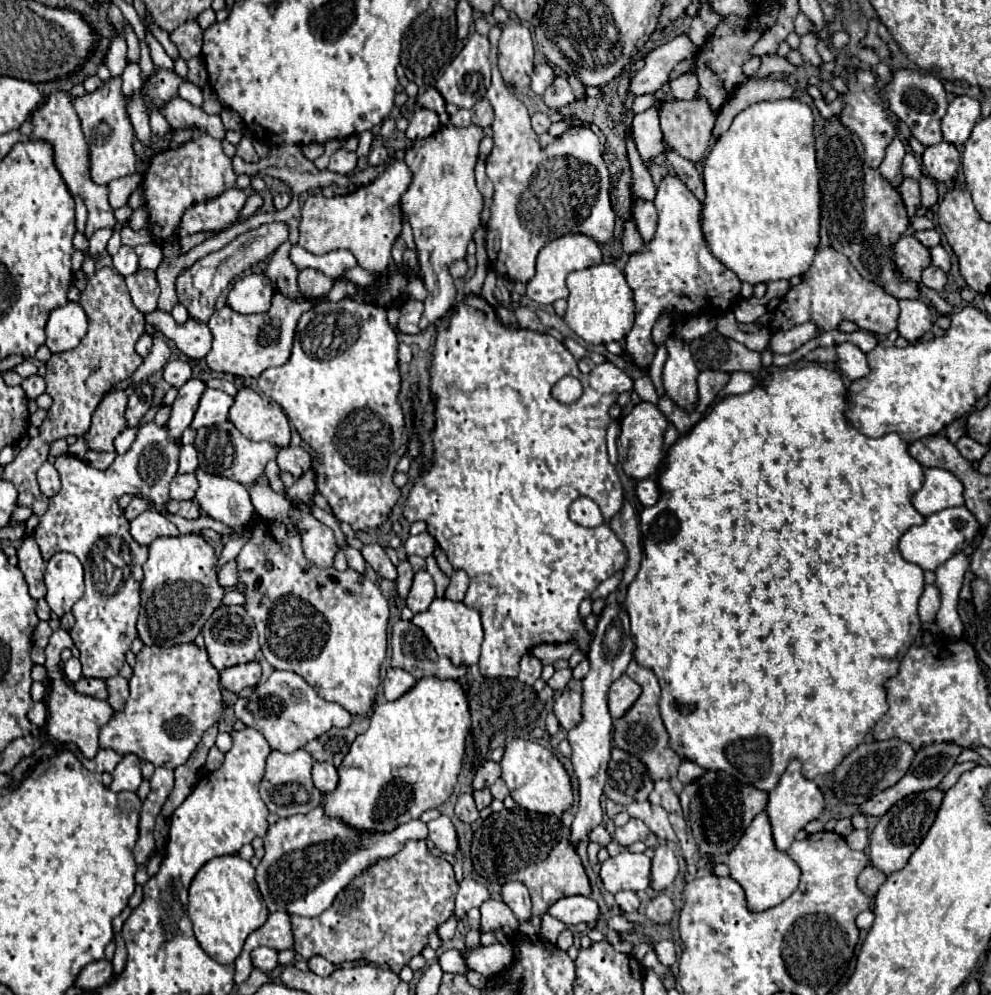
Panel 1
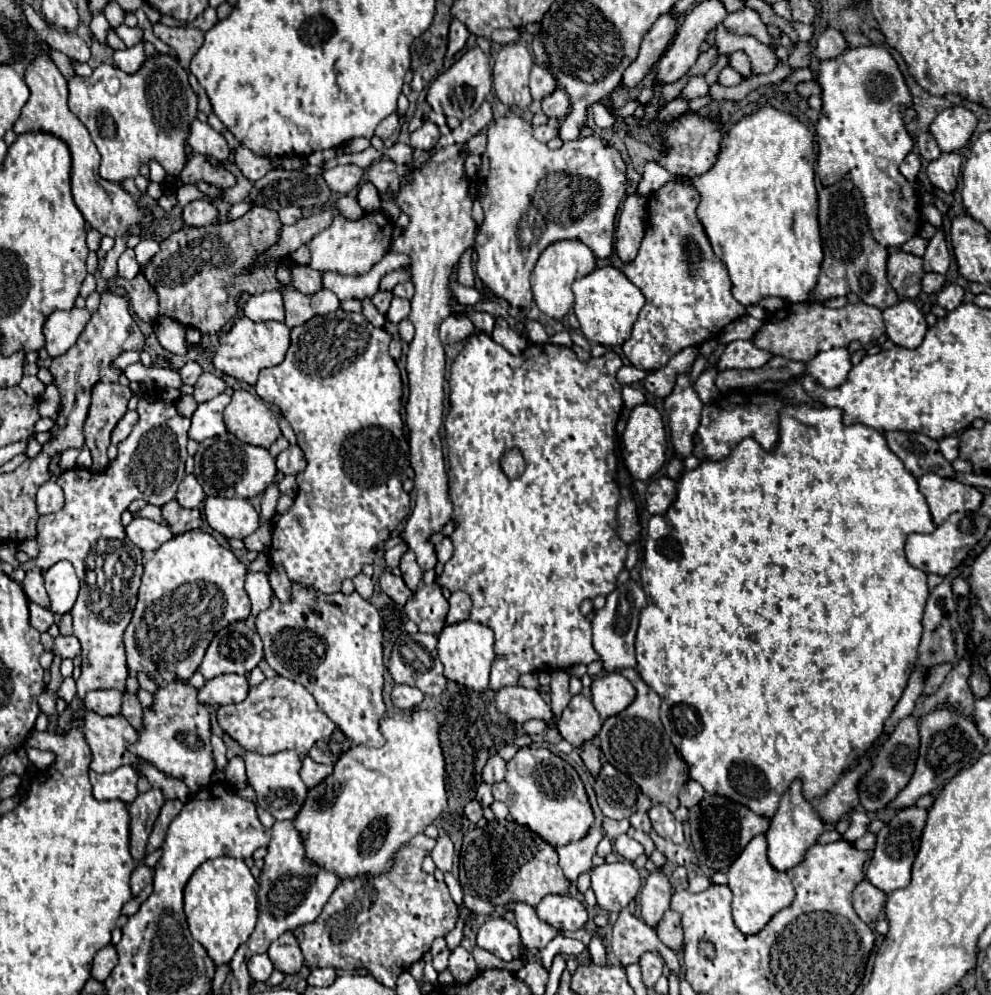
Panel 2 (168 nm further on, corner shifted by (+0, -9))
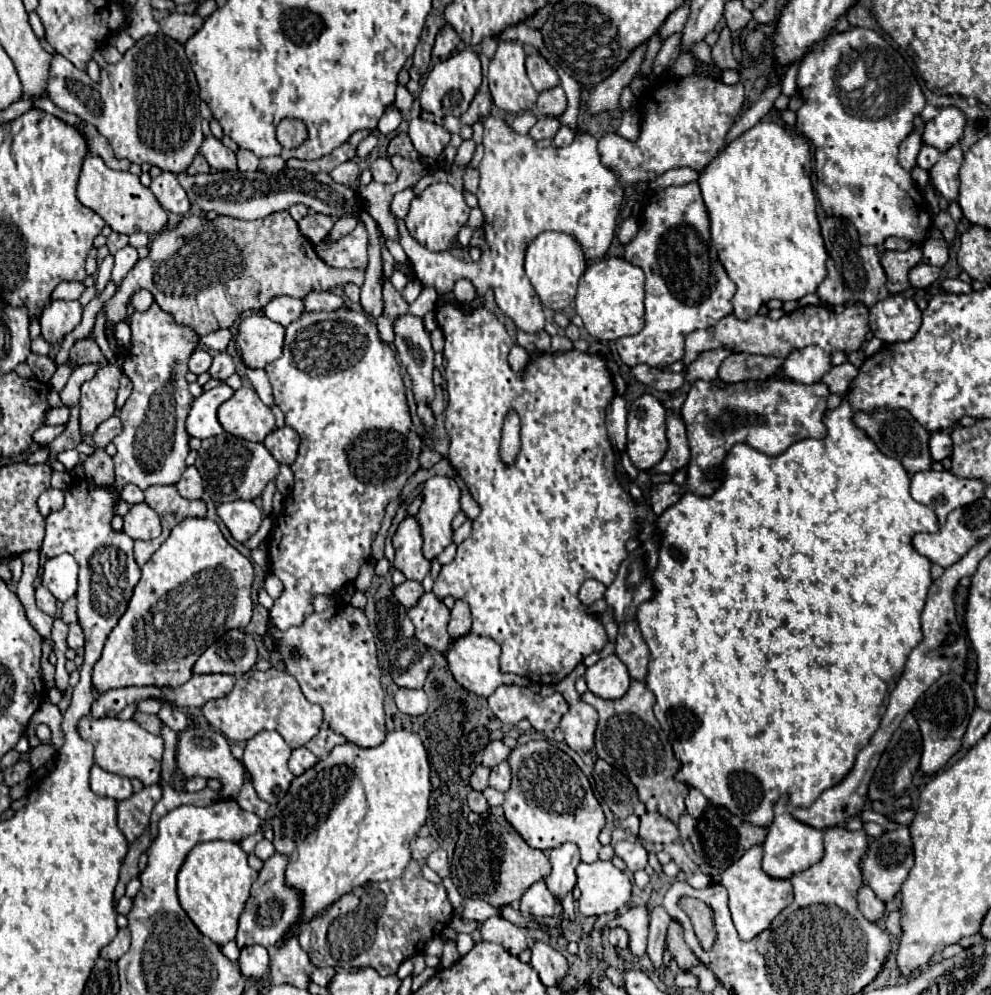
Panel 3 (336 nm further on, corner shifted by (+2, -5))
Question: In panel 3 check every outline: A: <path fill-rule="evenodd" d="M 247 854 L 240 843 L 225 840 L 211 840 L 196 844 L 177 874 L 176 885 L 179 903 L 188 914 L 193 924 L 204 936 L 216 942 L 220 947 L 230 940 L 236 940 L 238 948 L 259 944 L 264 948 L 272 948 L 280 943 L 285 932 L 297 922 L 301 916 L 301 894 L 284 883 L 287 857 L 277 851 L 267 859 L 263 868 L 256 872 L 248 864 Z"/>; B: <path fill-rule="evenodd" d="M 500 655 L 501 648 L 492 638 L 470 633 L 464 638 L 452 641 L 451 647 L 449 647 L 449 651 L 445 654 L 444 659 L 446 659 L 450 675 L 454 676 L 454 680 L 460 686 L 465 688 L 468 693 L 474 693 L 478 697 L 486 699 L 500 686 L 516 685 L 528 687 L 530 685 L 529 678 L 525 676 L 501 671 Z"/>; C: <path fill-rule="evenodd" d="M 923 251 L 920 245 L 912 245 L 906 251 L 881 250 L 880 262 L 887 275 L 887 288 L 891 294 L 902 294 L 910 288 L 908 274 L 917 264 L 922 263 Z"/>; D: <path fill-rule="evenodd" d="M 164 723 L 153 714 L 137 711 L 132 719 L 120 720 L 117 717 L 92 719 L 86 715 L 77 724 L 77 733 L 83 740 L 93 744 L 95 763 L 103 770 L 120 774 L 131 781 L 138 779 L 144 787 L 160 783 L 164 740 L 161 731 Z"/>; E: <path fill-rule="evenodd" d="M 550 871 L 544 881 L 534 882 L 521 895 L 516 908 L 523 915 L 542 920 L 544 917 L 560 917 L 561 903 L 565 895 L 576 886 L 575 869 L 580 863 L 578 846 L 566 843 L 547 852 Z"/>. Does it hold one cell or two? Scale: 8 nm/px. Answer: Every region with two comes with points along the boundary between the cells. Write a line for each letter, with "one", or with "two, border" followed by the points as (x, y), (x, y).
A: two, border (258, 872), (249, 890), (244, 908), (238, 915), (234, 938)
B: one
C: one
D: two, border (131, 719), (134, 719), (151, 733), (159, 735)
E: two, border (544, 881), (545, 887), (560, 904)

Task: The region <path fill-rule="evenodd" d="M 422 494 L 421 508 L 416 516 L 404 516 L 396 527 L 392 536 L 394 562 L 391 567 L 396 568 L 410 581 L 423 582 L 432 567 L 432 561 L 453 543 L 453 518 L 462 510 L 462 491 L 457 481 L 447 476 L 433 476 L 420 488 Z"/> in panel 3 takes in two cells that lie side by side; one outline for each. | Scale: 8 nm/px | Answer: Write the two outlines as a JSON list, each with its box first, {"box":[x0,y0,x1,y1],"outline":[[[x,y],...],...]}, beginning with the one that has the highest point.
[{"box":[417,476,462,561],"outline":[[[433,476],[427,479],[427,481],[420,488],[422,494],[421,508],[417,512],[417,521],[420,524],[421,534],[423,536],[423,555],[429,561],[437,559],[437,556],[453,543],[453,528],[451,525],[453,518],[457,516],[458,512],[462,510],[461,497],[462,491],[457,481],[454,481],[447,476]]]},{"box":[392,516,432,582],"outline":[[[404,516],[392,536],[394,562],[396,568],[410,581],[423,582],[432,567],[422,551],[423,536],[416,516]]]}]

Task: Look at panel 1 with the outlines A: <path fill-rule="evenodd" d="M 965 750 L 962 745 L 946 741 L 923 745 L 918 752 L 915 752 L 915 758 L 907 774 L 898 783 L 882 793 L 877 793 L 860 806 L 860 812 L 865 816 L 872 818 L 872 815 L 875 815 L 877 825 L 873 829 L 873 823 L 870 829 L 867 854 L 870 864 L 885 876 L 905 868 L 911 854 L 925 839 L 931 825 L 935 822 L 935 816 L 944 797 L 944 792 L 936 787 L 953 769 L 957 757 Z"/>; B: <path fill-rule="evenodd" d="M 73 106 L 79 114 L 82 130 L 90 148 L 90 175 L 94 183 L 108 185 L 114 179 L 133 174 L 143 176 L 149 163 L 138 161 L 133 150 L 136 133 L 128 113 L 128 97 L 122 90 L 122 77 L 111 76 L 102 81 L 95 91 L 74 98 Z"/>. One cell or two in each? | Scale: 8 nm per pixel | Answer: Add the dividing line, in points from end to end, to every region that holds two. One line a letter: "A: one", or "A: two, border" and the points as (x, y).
A: two, border (935, 788), (928, 788), (921, 792), (908, 794), (895, 802), (876, 819)
B: one

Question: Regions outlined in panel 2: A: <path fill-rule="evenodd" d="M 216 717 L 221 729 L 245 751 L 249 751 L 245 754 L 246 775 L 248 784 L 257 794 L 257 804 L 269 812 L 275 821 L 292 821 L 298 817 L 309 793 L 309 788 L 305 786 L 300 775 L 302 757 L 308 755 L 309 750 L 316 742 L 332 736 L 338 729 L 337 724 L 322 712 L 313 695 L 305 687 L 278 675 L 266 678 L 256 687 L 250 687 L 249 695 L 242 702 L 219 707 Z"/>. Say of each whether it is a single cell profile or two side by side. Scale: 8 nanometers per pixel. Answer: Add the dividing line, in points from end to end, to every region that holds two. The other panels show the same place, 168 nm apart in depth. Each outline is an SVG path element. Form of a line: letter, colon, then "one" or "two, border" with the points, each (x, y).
A: two, border (249, 752), (254, 751), (264, 755), (285, 749), (293, 749), (301, 757)

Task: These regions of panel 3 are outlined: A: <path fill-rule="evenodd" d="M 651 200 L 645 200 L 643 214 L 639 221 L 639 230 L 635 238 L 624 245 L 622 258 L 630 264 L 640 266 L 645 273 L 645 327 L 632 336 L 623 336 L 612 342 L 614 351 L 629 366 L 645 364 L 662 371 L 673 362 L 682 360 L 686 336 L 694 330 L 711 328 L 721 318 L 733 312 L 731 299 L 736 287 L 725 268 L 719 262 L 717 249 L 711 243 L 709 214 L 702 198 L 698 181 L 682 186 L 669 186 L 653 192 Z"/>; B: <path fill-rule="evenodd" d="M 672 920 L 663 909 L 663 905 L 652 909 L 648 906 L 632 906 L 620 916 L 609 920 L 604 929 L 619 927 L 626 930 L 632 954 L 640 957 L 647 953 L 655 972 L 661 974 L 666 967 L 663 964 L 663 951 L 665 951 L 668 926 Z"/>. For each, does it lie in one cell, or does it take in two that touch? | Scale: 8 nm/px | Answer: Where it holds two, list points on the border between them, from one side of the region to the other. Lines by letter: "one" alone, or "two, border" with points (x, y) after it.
A: one
B: two, border (650, 909), (648, 913), (646, 952)

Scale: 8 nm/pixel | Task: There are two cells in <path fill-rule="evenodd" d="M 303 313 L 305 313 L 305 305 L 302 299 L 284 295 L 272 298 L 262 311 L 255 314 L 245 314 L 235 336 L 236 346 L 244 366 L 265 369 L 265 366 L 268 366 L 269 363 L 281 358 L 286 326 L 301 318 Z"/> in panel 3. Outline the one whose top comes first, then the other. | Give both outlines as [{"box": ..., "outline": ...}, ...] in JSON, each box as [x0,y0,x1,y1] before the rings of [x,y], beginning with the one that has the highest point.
[{"box":[262,295,305,327],"outline":[[[286,295],[276,296],[276,298],[269,301],[262,313],[273,322],[286,327],[291,322],[301,318],[301,315],[305,313],[305,305],[303,300],[299,298]]]},{"box":[235,311,286,369],"outline":[[[262,311],[255,314],[245,314],[240,322],[235,338],[240,358],[245,367],[265,369],[265,366],[268,366],[269,363],[281,358],[286,327],[273,322],[273,320],[264,316]]]}]

